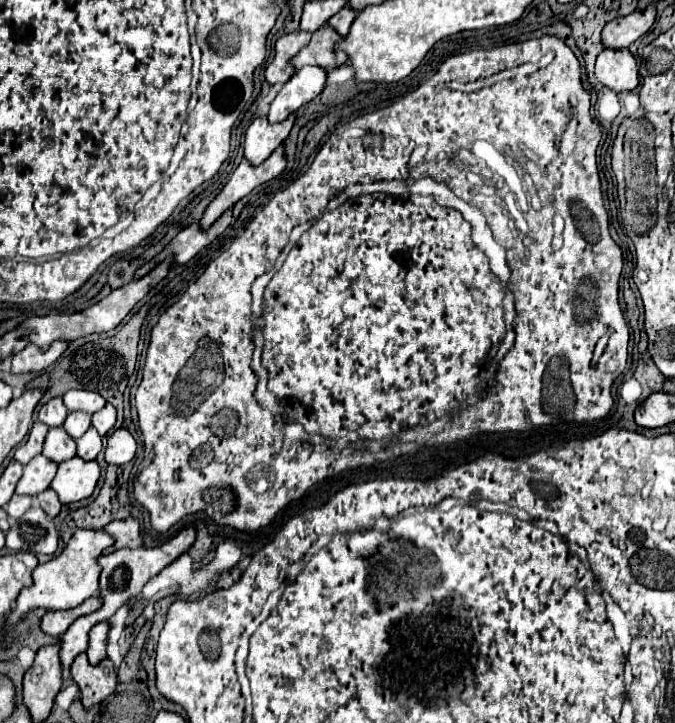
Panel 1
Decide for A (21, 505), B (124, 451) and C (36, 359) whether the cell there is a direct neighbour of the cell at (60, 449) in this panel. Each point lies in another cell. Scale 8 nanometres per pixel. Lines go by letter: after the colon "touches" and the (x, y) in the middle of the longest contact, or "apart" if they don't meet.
A: apart
B: apart
C: apart

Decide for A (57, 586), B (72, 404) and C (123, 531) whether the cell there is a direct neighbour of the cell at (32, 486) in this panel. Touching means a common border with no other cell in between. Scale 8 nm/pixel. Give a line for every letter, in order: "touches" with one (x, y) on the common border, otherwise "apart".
A: apart
B: apart
C: apart

